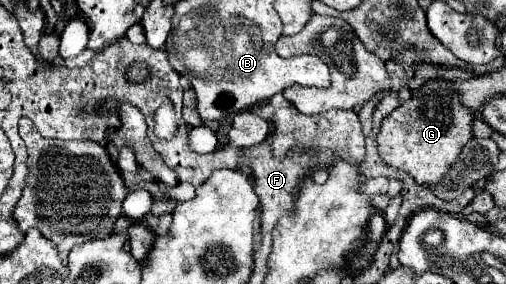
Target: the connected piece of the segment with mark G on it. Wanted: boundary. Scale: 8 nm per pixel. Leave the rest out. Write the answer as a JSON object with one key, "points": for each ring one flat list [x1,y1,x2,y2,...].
{"points":[[425,82,407,104,383,120,377,134,377,150,383,162,411,174,421,186,435,186,449,172,467,140,473,138,471,124,473,112,459,104,459,96,447,84]]}

